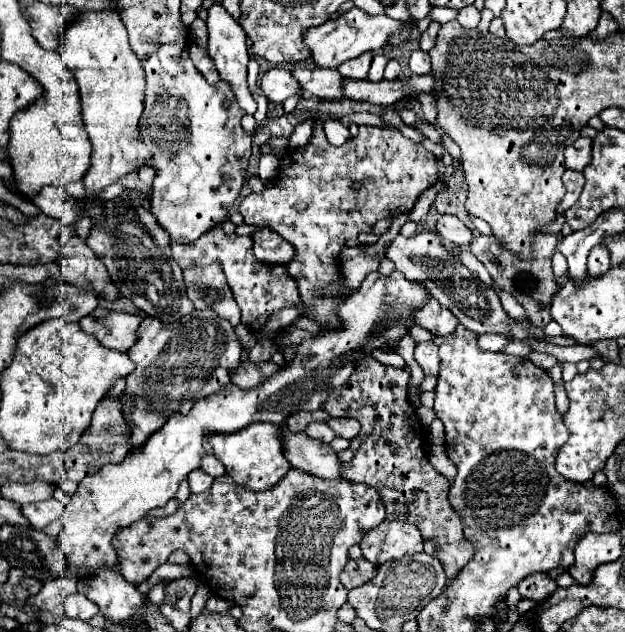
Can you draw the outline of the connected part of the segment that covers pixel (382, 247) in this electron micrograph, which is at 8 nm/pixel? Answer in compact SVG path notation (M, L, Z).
M400 214L392 219L391 227L379 237L375 244L359 244L355 248L345 248L341 252L341 268L343 268L343 284L351 290L359 288L359 284L378 270L381 261L386 257L387 245L400 233L401 227L408 221L408 214Z

